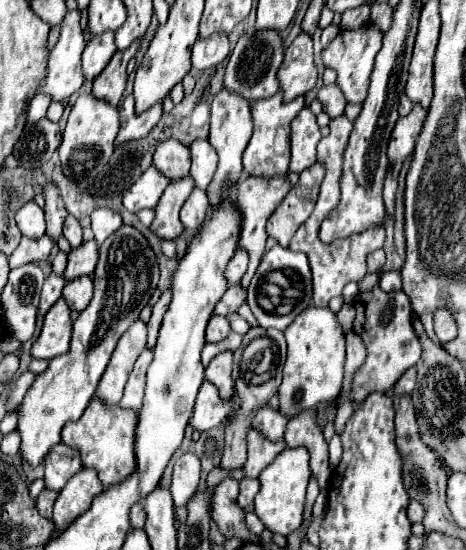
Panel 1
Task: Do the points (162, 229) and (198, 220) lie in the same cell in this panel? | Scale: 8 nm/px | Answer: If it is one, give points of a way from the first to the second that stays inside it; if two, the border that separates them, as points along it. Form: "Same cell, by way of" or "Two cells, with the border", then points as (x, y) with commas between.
Two cells, with the border (185, 231), (185, 226), (180, 220), (179, 215), (184, 202), (195, 187)

